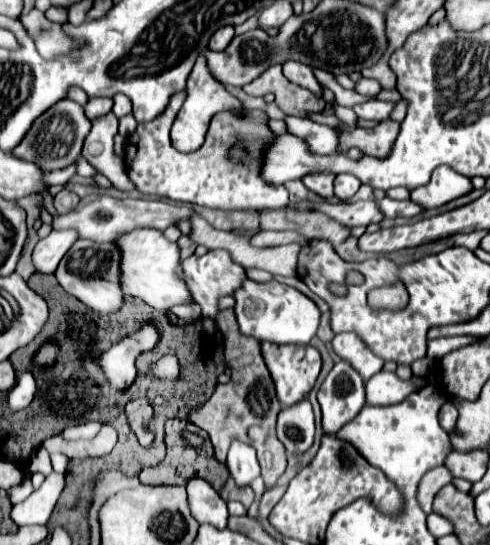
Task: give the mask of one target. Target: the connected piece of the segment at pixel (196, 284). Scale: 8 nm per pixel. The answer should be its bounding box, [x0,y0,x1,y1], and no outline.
[180,250,246,318]

